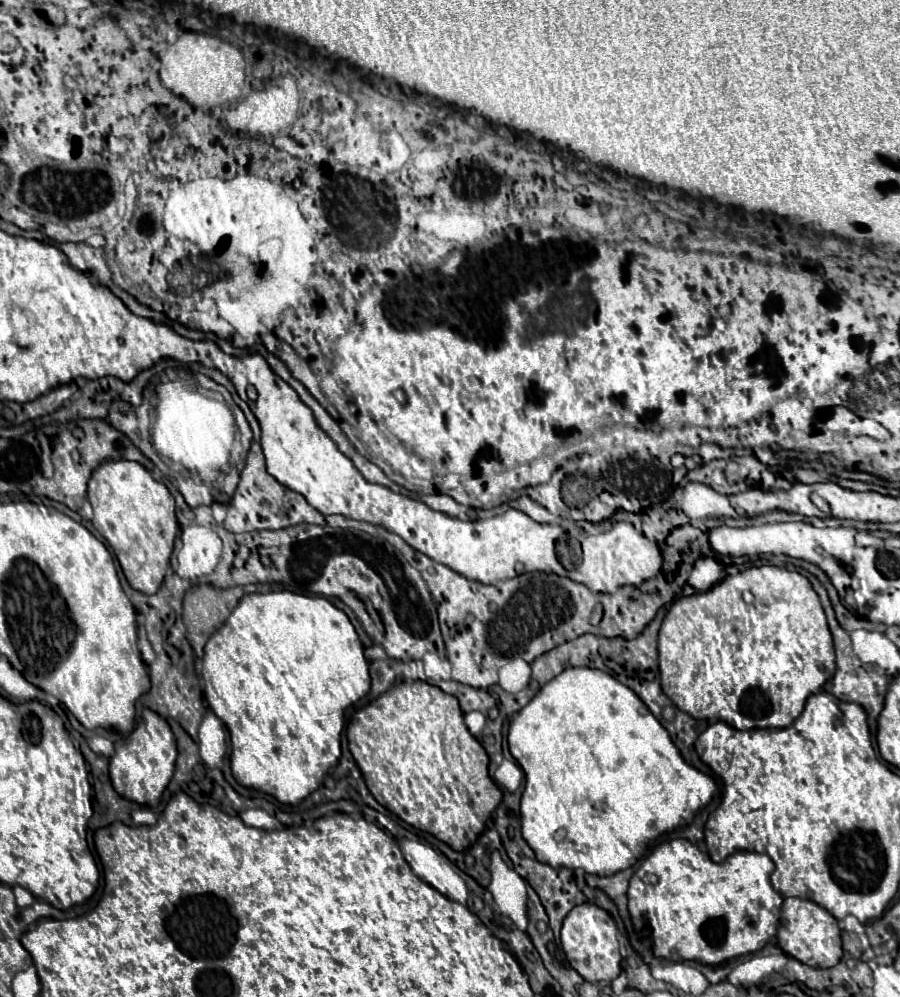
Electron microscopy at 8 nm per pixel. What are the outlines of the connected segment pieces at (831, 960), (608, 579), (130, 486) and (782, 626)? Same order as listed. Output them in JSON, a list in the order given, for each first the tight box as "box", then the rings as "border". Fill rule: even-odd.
[{"box":[778,898,842,968],"border":[[[784,898],[778,926],[778,946],[788,956],[814,968],[832,968],[842,958],[842,940],[836,918],[820,904],[804,898]]]},{"box":[570,522,662,592],"border":[[[616,522],[610,530],[602,534],[580,536],[582,558],[578,566],[572,562],[570,578],[588,586],[594,592],[616,592],[624,584],[642,584],[648,578],[654,578],[662,568],[662,556],[654,542],[640,534],[630,522]]]},{"box":[88,460,178,594],"border":[[[106,460],[94,468],[88,480],[88,502],[92,504],[92,510],[94,510],[92,524],[100,532],[100,536],[112,546],[114,556],[118,558],[128,584],[134,590],[140,590],[144,594],[156,594],[164,580],[166,568],[170,566],[170,554],[172,554],[176,534],[178,534],[174,498],[168,492],[168,488],[162,482],[156,482],[150,476],[150,472],[138,462]]]},{"box":[658,566,836,730],"border":[[[752,566],[746,568],[734,576],[726,576],[712,590],[702,592],[702,594],[692,594],[684,596],[672,602],[668,608],[664,622],[660,626],[658,634],[658,662],[660,662],[660,680],[662,680],[662,690],[664,694],[686,714],[692,718],[702,718],[708,722],[726,722],[732,728],[738,730],[752,730],[752,728],[786,728],[790,726],[800,712],[804,710],[806,698],[820,692],[822,686],[834,676],[836,664],[834,664],[834,644],[832,644],[832,634],[828,630],[828,622],[820,604],[818,594],[814,592],[810,580],[802,576],[800,572],[778,566]]]}]

